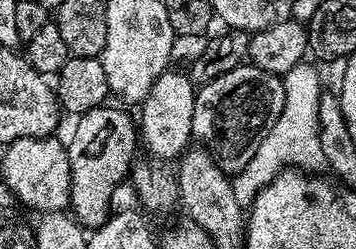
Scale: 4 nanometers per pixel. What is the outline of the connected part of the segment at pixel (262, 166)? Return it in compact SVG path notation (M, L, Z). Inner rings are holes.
M303 60L295 68L291 68L291 72L283 75L281 79L285 89L283 112L279 112L279 120L275 120L271 132L263 136L263 144L255 148L255 156L251 156L247 168L243 168L232 179L235 196L242 203L252 203L257 193L267 184L271 184L271 180L275 180L275 176L286 168L296 168L306 172L321 172L326 169L323 144L319 144L318 120L319 100L323 87L321 87L321 78L312 64L314 65L312 61Z

